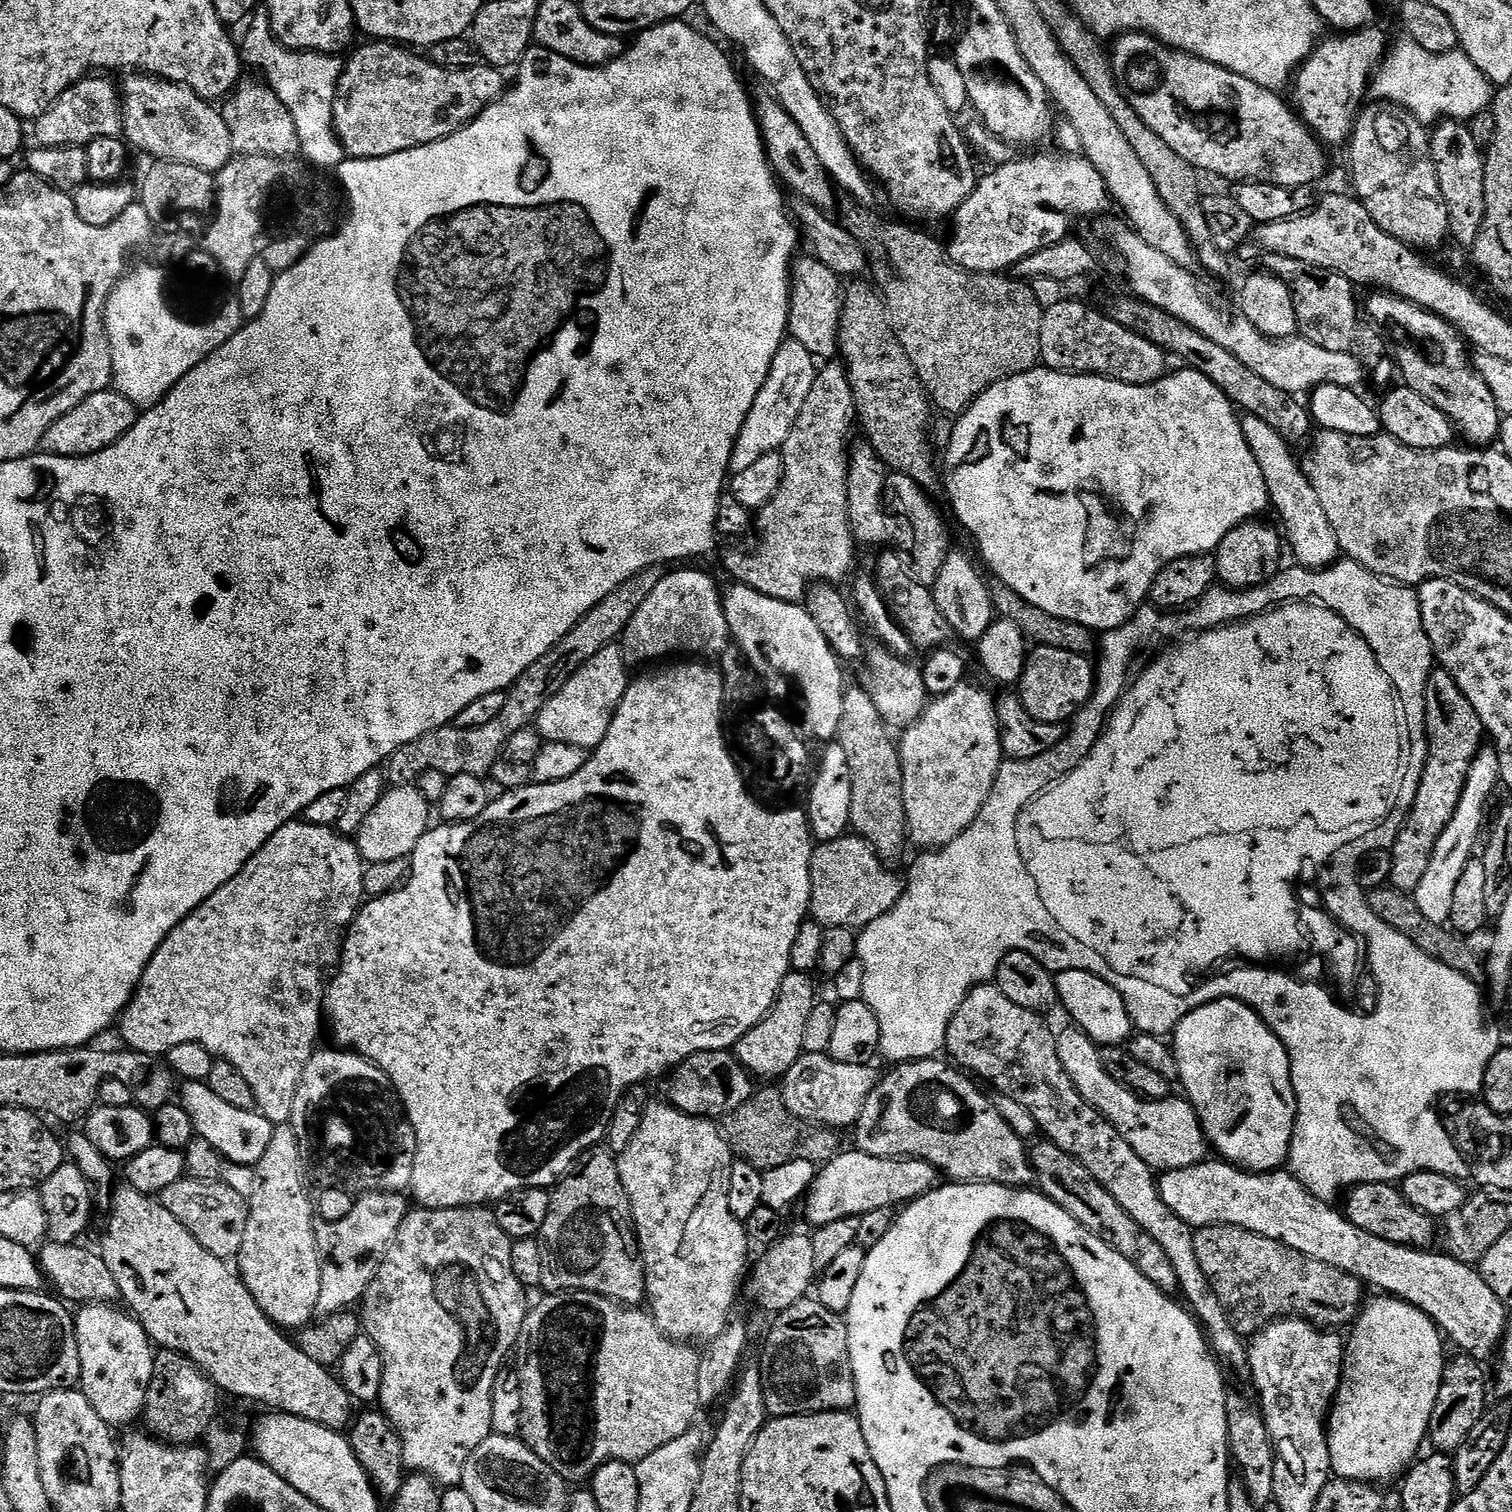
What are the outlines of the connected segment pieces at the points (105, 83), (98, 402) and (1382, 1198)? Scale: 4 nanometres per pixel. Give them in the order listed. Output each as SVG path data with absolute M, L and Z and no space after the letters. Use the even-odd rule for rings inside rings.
M92 74L80 80L77 84L72 84L64 93L34 122L36 128L35 143L42 148L67 148L69 146L87 146L98 138L110 138L120 136L124 130L124 105L122 103L122 92L108 80L103 80L103 75Z
M109 390L90 394L86 402L74 406L70 414L55 420L46 430L43 451L50 456L89 456L117 444L136 425L138 409L120 392Z
M1395 1183L1357 1184L1347 1193L1348 1201L1342 1205L1346 1219L1354 1222L1358 1230L1374 1234L1374 1238L1386 1238L1386 1242L1401 1244L1407 1248L1428 1250L1438 1240L1438 1224L1433 1217L1427 1216L1410 1204Z

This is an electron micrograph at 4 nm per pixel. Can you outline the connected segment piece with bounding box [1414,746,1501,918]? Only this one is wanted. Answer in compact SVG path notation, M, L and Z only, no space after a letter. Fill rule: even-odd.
M1481 747L1470 766L1458 810L1454 810L1454 818L1450 818L1446 830L1442 830L1434 846L1430 866L1426 866L1426 874L1414 893L1418 908L1429 918L1451 917L1454 910L1454 889L1458 887L1458 878L1462 878L1462 870L1466 870L1469 860L1473 859L1475 852L1472 851L1476 848L1476 839L1479 838L1480 827L1484 824L1484 811L1488 808L1488 795L1495 790L1496 784L1498 788L1500 783L1500 763L1495 747Z

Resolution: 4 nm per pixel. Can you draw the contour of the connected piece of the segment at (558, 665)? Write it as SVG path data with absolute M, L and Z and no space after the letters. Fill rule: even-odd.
M663 567L647 568L634 574L634 578L622 582L618 590L602 598L602 602L598 602L594 610L587 612L572 627L566 638L559 640L545 656L538 658L534 666L527 668L512 683L512 687L507 689L506 707L493 720L486 722L486 726L439 728L398 749L386 761L389 785L415 785L426 770L438 770L448 777L458 774L487 777L492 767L503 757L506 742L510 742L510 738L514 738L518 730L533 727L537 714L546 706L546 702L550 702L550 698L554 698L554 694L558 694L558 690L562 690L562 686L566 686L570 678L574 678L579 668L586 666L586 662L590 662L590 658L598 654L598 650L617 643L623 637L630 618L634 618L634 614L638 614L638 606L642 606L642 602L646 602L646 598L654 594L654 586L662 582L664 575L666 572Z

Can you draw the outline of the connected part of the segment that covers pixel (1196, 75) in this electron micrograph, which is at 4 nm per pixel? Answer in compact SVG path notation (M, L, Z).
M1133 32L1125 35L1120 42L1121 44L1116 49L1113 47L1110 52L1112 67L1116 69L1117 73L1122 74L1123 87L1132 101L1134 110L1138 110L1138 118L1142 118L1142 122L1146 122L1146 126L1150 126L1150 130L1154 130L1154 134L1158 134L1180 158L1186 158L1186 162L1190 162L1201 173L1213 172L1216 176L1225 176L1226 179L1232 180L1231 182L1267 182L1291 188L1315 185L1317 183L1315 180L1320 180L1327 174L1329 149L1325 147L1320 137L1300 119L1297 109L1289 101L1288 105L1283 100L1280 92L1272 92L1268 88L1258 86L1258 82L1254 82L1250 77L1226 70L1221 64L1206 62L1202 58L1191 56L1188 52L1163 44L1161 40L1146 32Z

